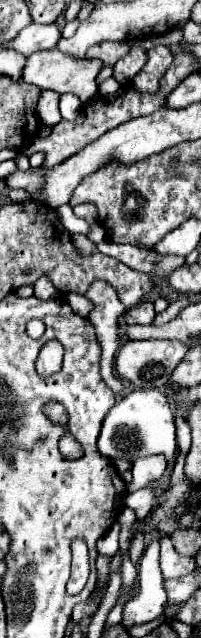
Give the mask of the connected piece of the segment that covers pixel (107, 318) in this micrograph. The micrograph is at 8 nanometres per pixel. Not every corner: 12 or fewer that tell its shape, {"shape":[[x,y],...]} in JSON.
{"shape":[[94,281],[85,296],[102,349],[102,379],[123,386],[113,361],[121,345],[118,319],[126,308],[116,290]]}

